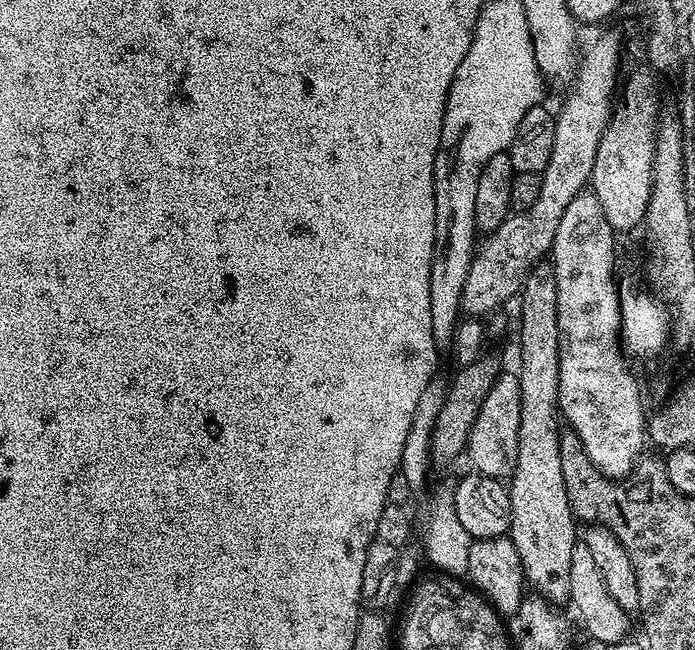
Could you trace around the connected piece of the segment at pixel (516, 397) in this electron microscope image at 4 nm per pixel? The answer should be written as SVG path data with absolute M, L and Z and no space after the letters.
M501 371L496 377L494 386L490 386L490 394L482 402L482 410L478 410L478 418L474 418L474 426L470 430L468 447L466 449L467 459L472 459L472 464L477 473L489 476L495 480L503 481L511 477L516 468L518 458L518 426L522 422L522 390L520 389L520 377L515 371Z

